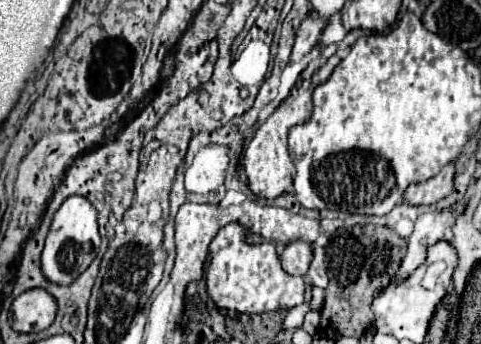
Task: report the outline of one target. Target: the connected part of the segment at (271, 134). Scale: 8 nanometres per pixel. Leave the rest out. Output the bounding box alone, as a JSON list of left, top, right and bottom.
[244,54,340,196]

